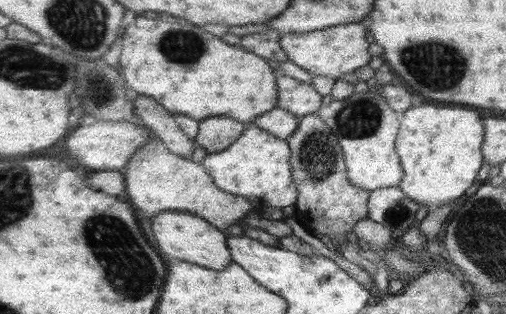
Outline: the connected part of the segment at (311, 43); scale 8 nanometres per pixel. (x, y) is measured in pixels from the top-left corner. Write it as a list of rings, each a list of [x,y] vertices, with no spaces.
[[[351,22],[307,33],[284,33],[281,45],[290,57],[289,60],[310,71],[314,76],[339,80],[347,73],[356,72],[359,68],[369,65],[371,40],[368,22]]]

